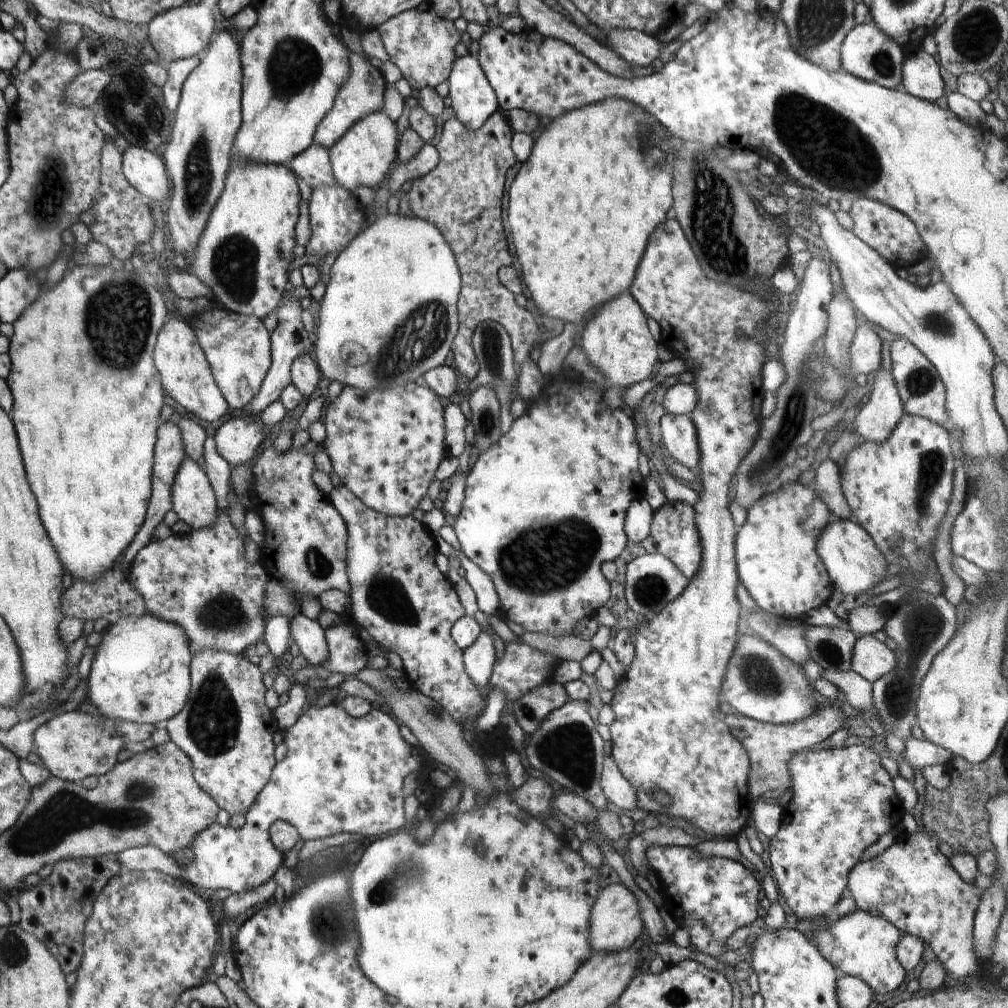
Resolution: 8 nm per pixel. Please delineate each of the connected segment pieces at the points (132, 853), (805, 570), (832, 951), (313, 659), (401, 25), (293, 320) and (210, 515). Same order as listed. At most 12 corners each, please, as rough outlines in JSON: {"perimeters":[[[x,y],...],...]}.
{"perimeters":[[[157,846],[117,855],[127,869],[160,871],[184,880],[182,865]],[[799,480],[762,495],[735,537],[739,582],[802,620],[834,586],[816,545],[832,522]],[[857,908],[812,922],[816,948],[841,974],[889,994],[904,982],[902,934]],[[310,616],[289,622],[291,640],[313,666],[329,659],[325,630]],[[432,2],[377,28],[416,90],[448,80],[462,33]],[[280,302],[271,333],[272,362],[260,390],[244,407],[259,414],[291,383],[296,358],[314,348],[302,308]],[[184,457],[173,510],[196,530],[215,525],[219,506],[206,473]]]}

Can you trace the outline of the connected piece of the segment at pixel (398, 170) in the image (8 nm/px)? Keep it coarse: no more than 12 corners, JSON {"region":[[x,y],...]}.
{"region":[[424,143],[410,162],[396,165],[388,178],[391,195],[407,180],[434,170],[438,149]]}

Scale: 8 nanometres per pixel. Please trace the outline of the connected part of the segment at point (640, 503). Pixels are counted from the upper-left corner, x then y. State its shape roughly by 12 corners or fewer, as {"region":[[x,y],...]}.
{"region":[[645,495],[633,500],[625,535],[641,543],[650,534],[654,513]]}

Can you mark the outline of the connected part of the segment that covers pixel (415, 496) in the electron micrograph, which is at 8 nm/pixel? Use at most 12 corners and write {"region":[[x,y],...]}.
{"region":[[414,381],[330,401],[321,447],[367,507],[410,516],[448,456]]}

